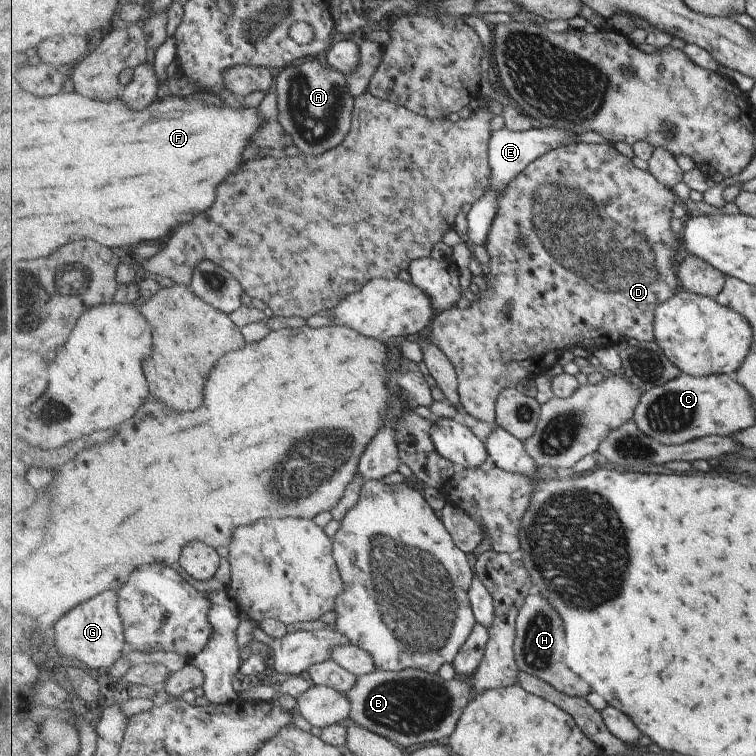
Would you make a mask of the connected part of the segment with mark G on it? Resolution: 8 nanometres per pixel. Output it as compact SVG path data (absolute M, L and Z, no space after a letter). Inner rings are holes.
M113 589L69 610L63 618L60 618L55 629L56 636L53 640L55 652L73 660L78 659L93 669L107 670L125 654L127 644L124 620L120 614L120 596Z

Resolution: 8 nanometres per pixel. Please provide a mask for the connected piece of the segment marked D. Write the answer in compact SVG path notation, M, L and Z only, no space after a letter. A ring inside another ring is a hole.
M577 143L576 145L561 146L547 152L535 162L527 166L509 186L500 200L500 211L497 218L493 220L489 240L485 249L490 255L490 271L484 277L487 284L485 290L477 293L477 299L470 304L468 309L459 309L457 306L446 311L436 313L431 324L430 339L437 344L445 356L451 359L453 366L460 379L461 403L465 411L476 420L487 422L494 426L496 424L497 401L504 389L517 386L523 378L533 378L545 374L552 368L557 360L561 358L564 350L569 346L579 346L593 353L600 347L609 347L615 343L625 342L626 339L634 338L637 342L656 341L655 310L668 301L674 294L679 280L675 274L673 258L675 258L675 244L681 236L671 230L673 220L673 192L663 183L659 182L651 172L640 170L633 164L631 158L623 156L613 143L591 144Z

